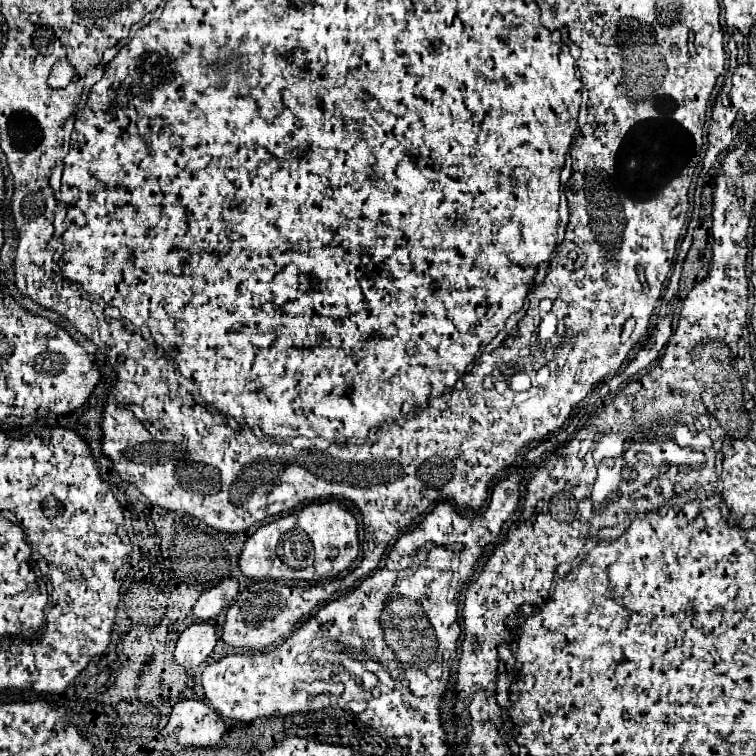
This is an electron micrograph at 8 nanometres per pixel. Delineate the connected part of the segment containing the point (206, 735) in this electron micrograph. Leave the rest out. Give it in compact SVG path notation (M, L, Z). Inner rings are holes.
M184 699L172 706L164 734L173 735L184 746L216 746L224 734L224 722L208 704L200 700Z

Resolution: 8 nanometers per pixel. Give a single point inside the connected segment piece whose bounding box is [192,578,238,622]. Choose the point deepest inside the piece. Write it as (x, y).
(212, 601)

